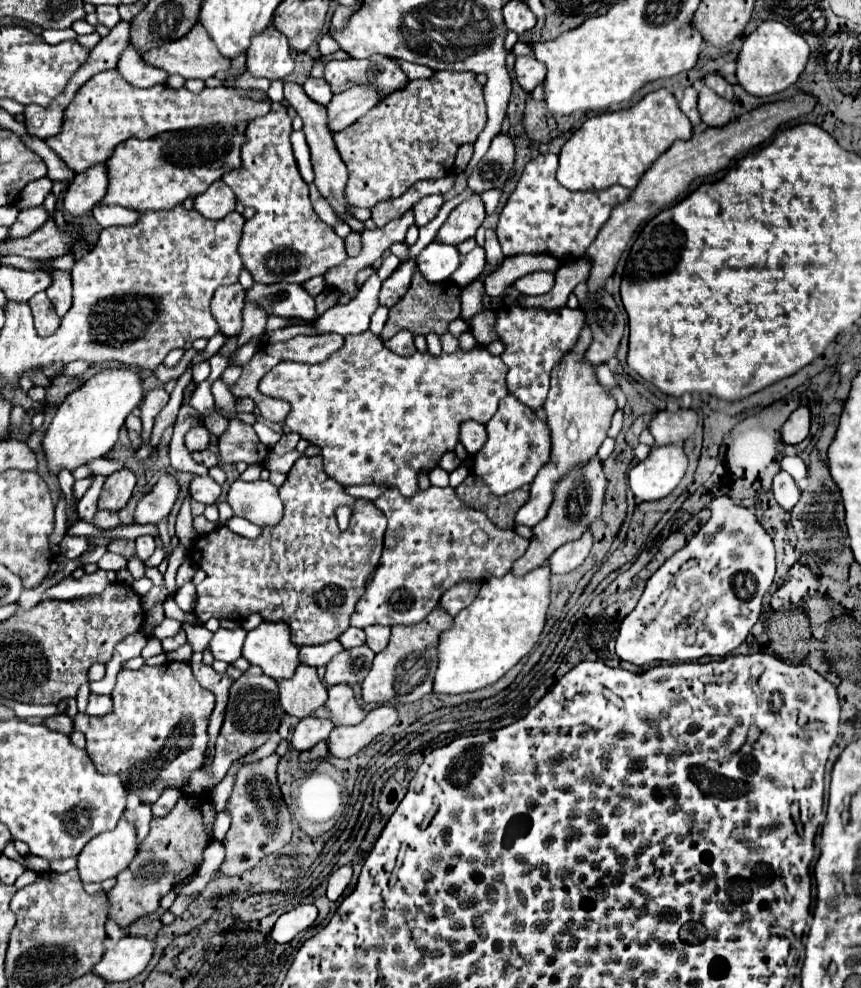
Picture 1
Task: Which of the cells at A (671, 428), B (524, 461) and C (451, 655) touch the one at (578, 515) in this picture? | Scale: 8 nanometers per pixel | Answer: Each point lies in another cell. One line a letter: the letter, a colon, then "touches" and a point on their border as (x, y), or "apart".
A: apart
B: apart
C: touches (528, 572)

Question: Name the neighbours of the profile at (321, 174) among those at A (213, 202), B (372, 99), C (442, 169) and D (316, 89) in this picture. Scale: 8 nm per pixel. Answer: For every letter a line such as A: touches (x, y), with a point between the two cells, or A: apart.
A: apart
B: touches (328, 120)
C: touches (344, 165)
D: touches (312, 99)

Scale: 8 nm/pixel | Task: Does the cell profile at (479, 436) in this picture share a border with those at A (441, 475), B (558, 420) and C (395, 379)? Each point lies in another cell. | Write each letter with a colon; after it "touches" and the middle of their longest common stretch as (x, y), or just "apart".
A: apart
B: apart
C: touches (464, 422)

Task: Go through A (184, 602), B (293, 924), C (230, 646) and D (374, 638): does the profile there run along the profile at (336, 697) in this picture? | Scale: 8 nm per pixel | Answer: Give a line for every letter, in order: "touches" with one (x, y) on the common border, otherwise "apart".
A: apart
B: apart
C: apart
D: apart

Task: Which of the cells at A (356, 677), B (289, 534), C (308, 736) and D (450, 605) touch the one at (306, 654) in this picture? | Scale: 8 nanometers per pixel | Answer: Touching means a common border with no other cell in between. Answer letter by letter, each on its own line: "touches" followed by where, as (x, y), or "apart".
A: touches (332, 657)
B: touches (319, 643)
C: apart
D: apart

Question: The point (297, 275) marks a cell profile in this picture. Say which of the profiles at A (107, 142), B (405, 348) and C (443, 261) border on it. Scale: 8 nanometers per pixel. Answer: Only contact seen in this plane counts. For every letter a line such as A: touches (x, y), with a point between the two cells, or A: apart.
A: touches (263, 115)
B: apart
C: apart

